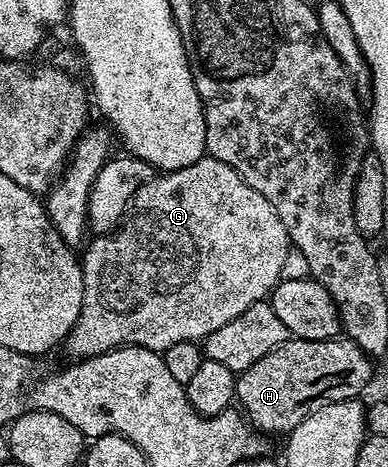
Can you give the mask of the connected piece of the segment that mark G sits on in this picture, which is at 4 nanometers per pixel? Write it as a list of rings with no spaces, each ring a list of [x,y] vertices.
[[[204,157],[198,159],[191,167],[156,174],[145,185],[141,185],[122,224],[107,235],[95,235],[86,247],[87,252],[82,252],[81,255],[83,264],[81,313],[65,340],[65,348],[67,347],[68,353],[72,355],[70,358],[75,361],[100,355],[115,347],[144,347],[150,351],[162,353],[181,341],[194,343],[206,339],[209,333],[221,329],[221,325],[245,313],[249,305],[266,300],[270,296],[275,290],[276,283],[280,282],[281,265],[284,264],[289,240],[281,217],[277,217],[277,209],[273,209],[273,205],[269,205],[269,201],[265,201],[265,197],[261,197],[261,193],[257,193],[253,185],[246,183],[229,165]]]

